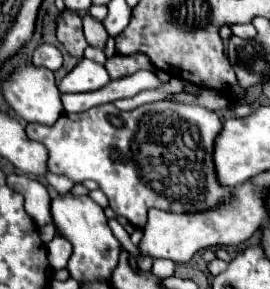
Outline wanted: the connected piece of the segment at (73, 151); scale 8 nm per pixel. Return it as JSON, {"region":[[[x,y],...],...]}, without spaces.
{"region":[[[158,101],[134,111],[120,111],[106,103],[84,113],[62,115],[52,127],[28,123],[26,135],[48,149],[52,173],[64,173],[72,181],[98,181],[112,211],[142,229],[152,207],[196,213],[216,207],[230,195],[228,187],[218,185],[212,161],[212,147],[220,129],[222,123],[212,109]]]}

